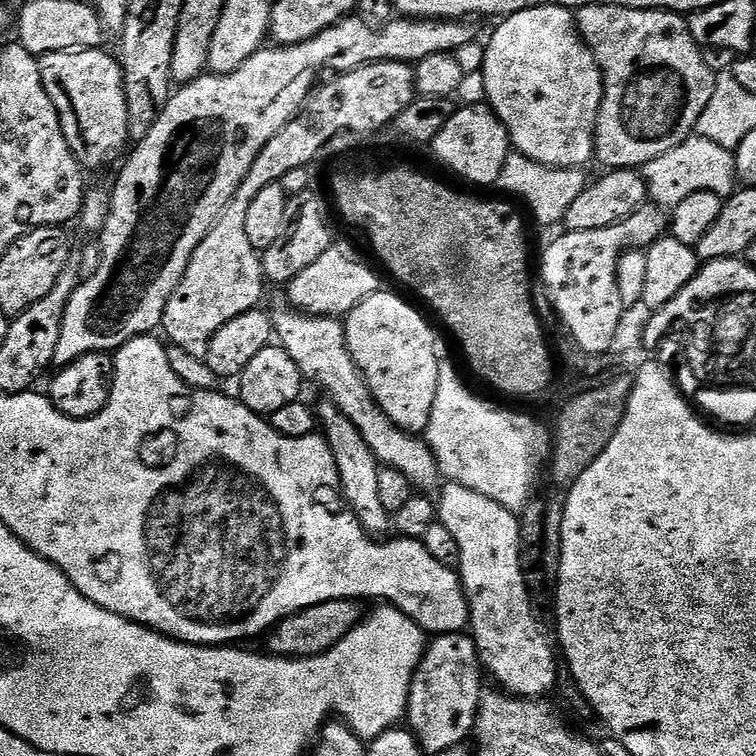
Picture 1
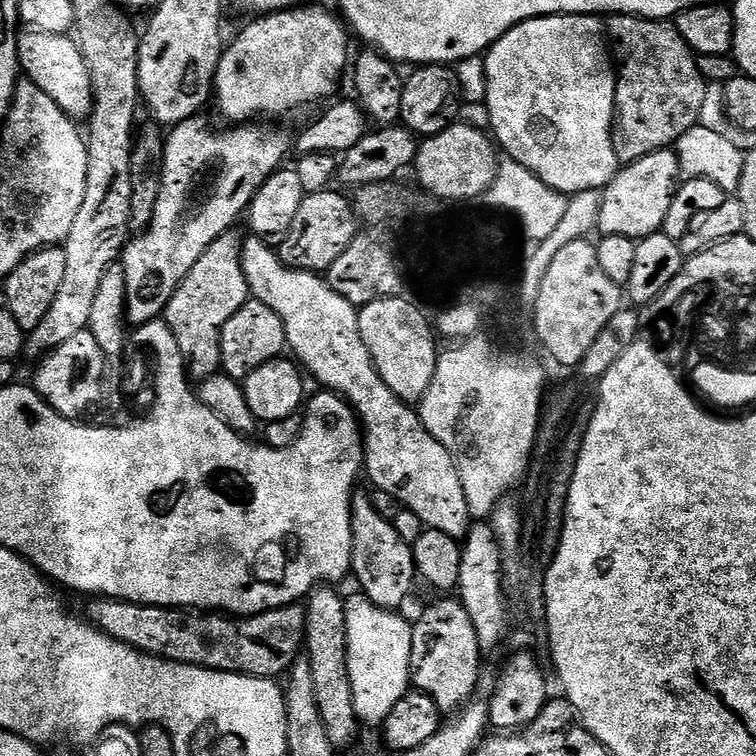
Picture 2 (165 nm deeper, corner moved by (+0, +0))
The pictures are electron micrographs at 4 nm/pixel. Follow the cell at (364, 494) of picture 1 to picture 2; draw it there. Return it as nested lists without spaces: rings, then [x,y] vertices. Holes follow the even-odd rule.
[[[366,491],[352,494],[352,571],[360,583],[359,591],[378,608],[400,610],[412,592],[412,583],[417,583],[416,563],[412,557],[412,546],[402,540],[393,521],[382,518],[374,510],[374,502]]]

